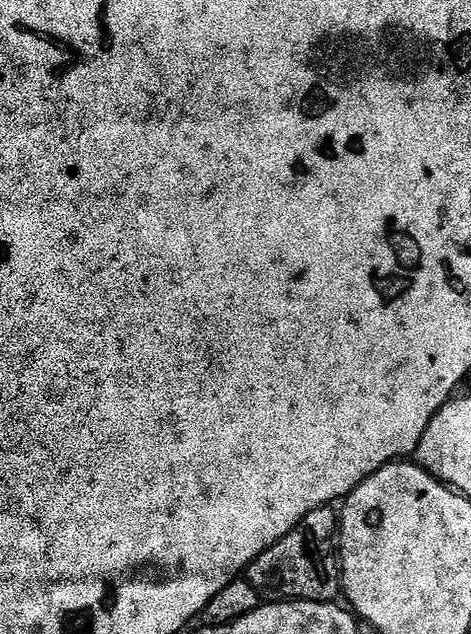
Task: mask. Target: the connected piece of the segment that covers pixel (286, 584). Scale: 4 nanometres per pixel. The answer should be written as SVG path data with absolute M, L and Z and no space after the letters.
M323 506L310 512L278 544L266 548L258 560L249 564L246 577L261 599L268 602L336 602L342 590L337 511Z

